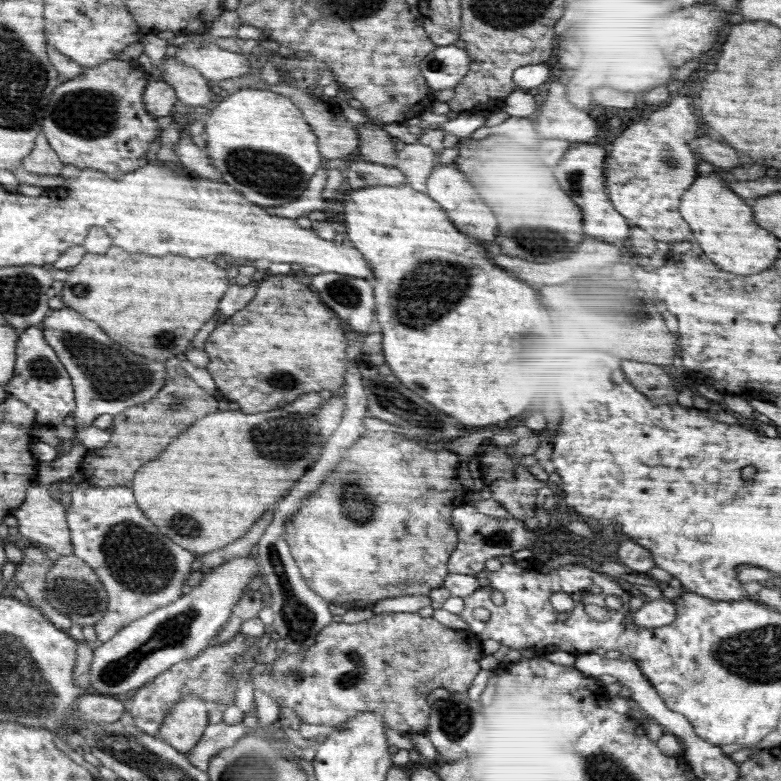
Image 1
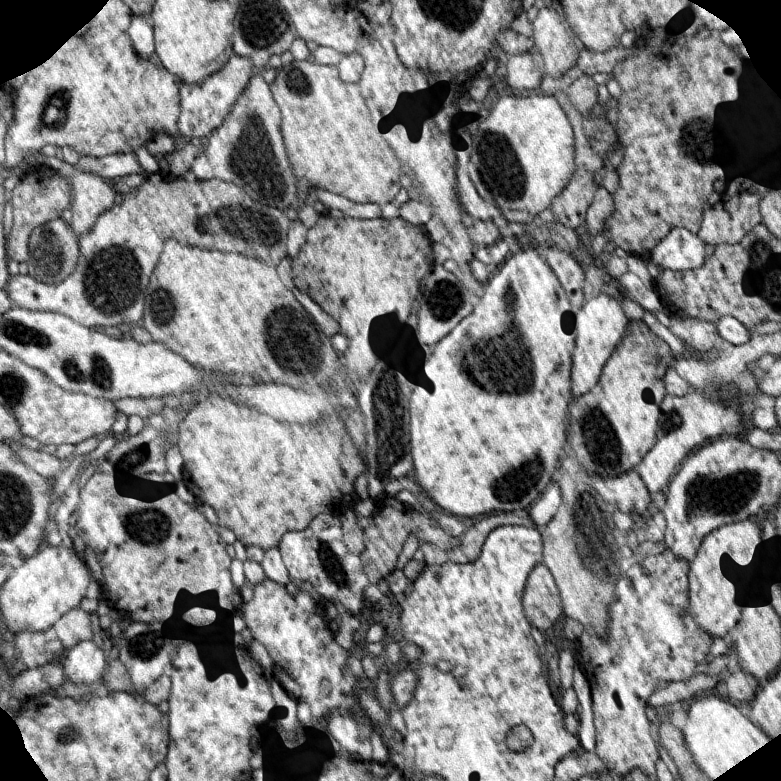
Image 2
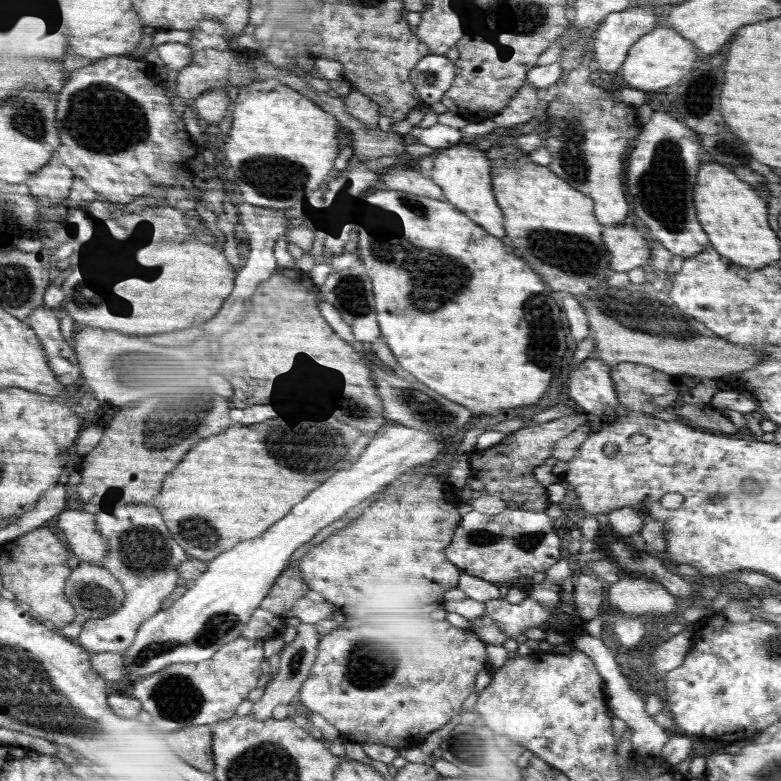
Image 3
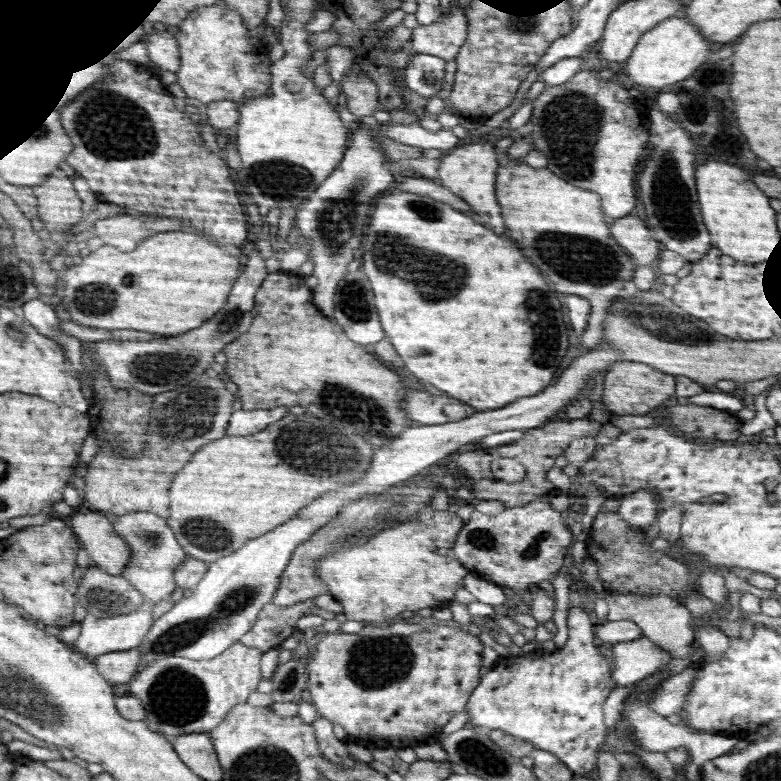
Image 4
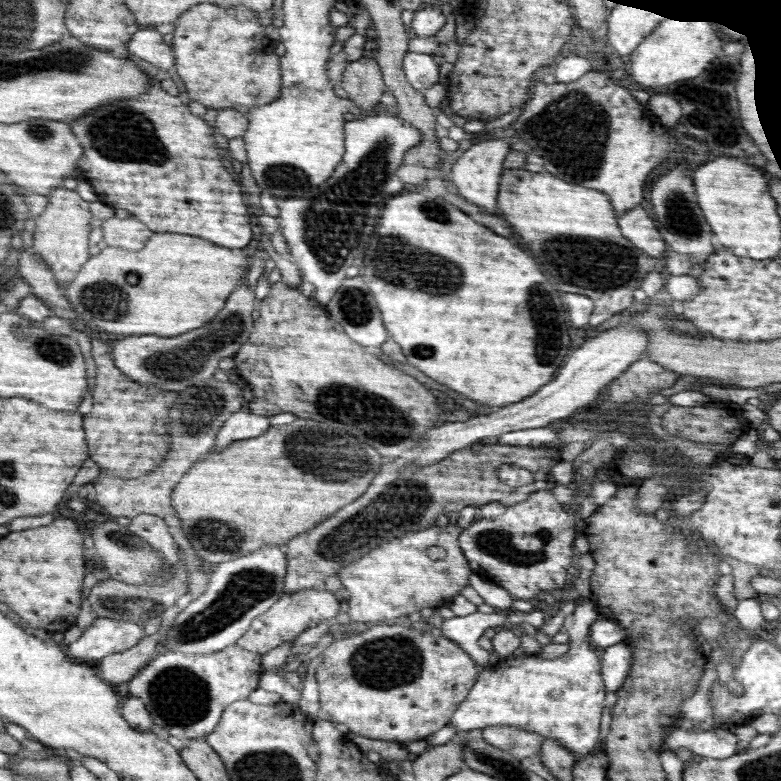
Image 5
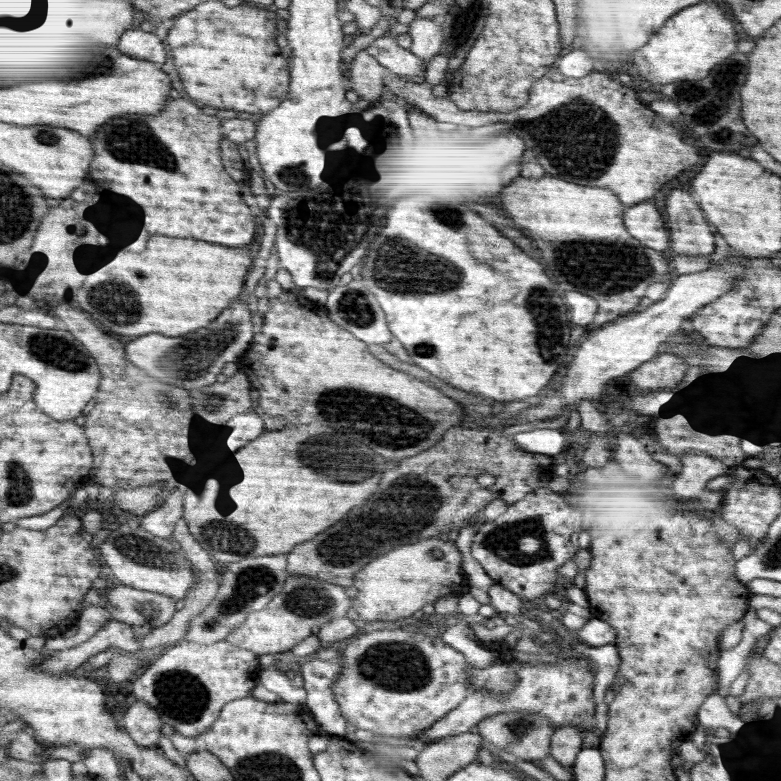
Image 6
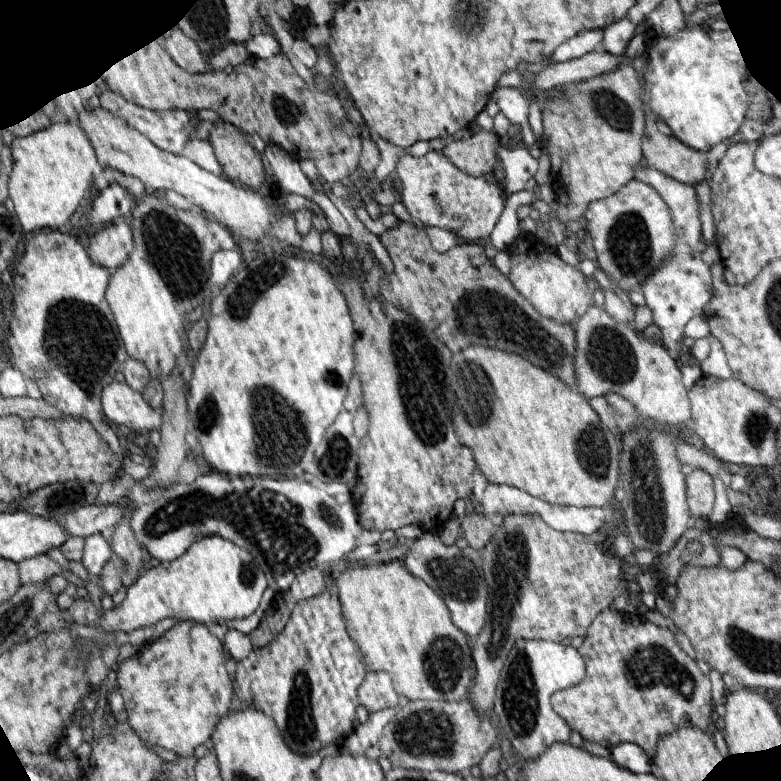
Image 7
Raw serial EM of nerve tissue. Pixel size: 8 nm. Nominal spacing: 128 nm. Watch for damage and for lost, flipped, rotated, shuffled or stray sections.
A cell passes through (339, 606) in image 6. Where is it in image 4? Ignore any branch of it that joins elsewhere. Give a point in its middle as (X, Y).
(275, 625)

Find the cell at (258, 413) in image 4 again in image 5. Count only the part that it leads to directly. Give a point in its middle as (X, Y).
(242, 426)

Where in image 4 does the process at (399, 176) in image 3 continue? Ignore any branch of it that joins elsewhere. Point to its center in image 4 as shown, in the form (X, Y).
(416, 185)

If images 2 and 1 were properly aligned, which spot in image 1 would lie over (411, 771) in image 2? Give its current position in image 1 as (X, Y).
(715, 590)

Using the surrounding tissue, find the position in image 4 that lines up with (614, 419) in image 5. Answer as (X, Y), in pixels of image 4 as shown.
(614, 419)

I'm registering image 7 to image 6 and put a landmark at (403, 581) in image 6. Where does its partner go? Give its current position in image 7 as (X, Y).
(551, 287)

